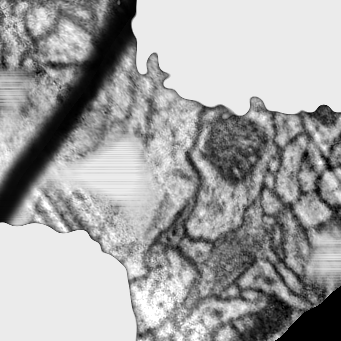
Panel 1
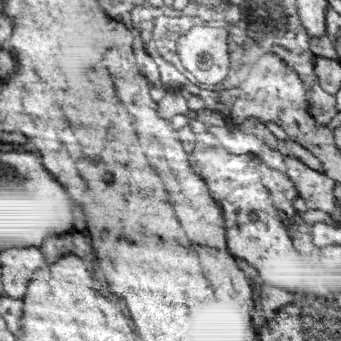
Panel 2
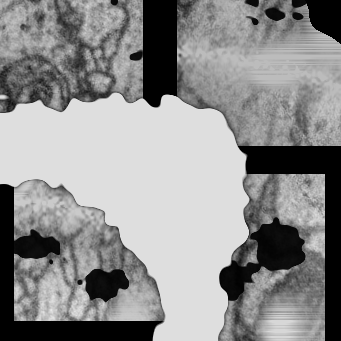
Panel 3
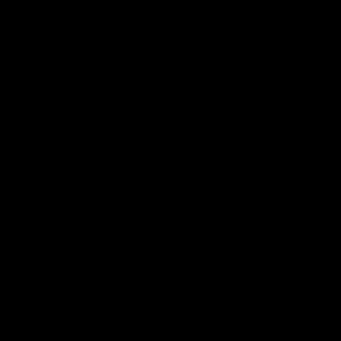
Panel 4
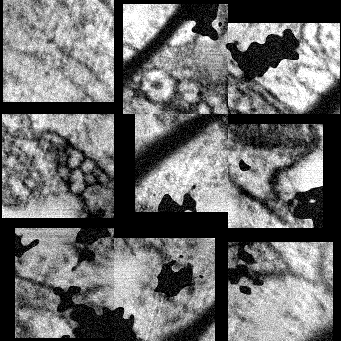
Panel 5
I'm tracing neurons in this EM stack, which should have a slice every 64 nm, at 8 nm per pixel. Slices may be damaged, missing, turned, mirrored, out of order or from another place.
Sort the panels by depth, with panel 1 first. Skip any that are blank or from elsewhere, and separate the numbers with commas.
1, 5, 3, 2

